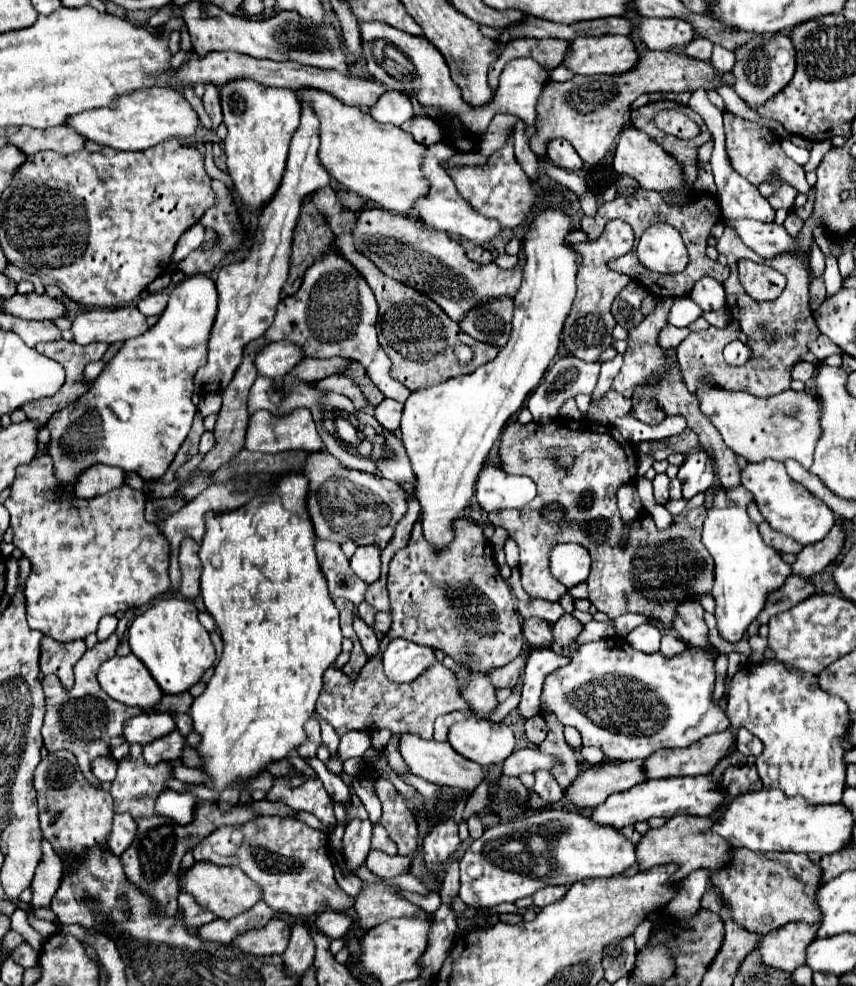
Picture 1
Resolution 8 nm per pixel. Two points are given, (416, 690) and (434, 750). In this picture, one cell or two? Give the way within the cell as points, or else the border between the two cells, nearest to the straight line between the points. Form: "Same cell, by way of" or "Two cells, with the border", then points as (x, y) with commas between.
Two cells, with the border (399, 734), (409, 732), (417, 733), (417, 735), (420, 735), (423, 739), (433, 738)

